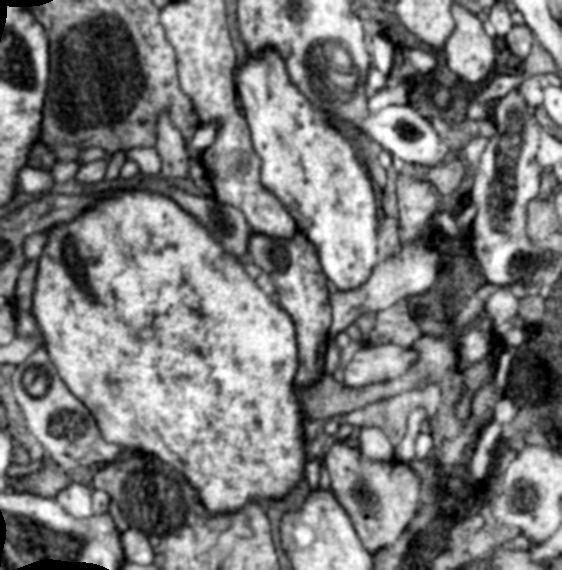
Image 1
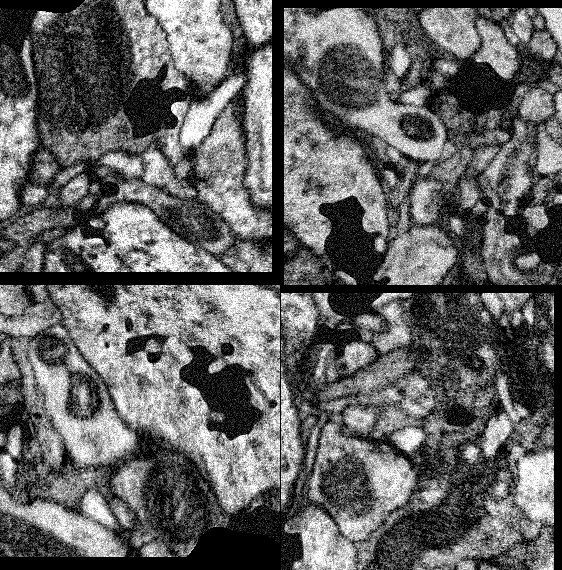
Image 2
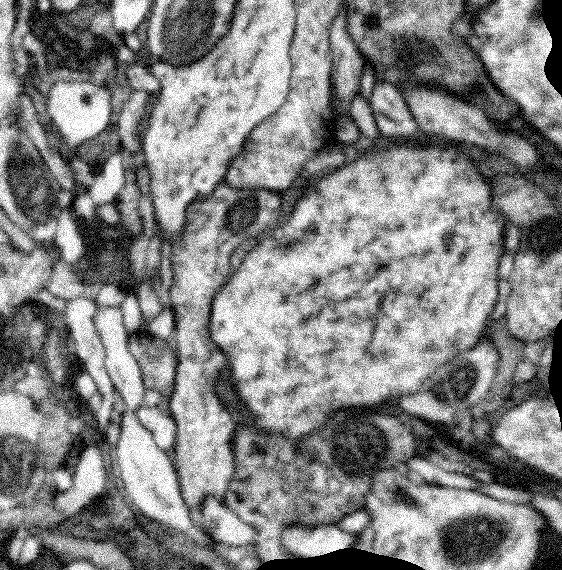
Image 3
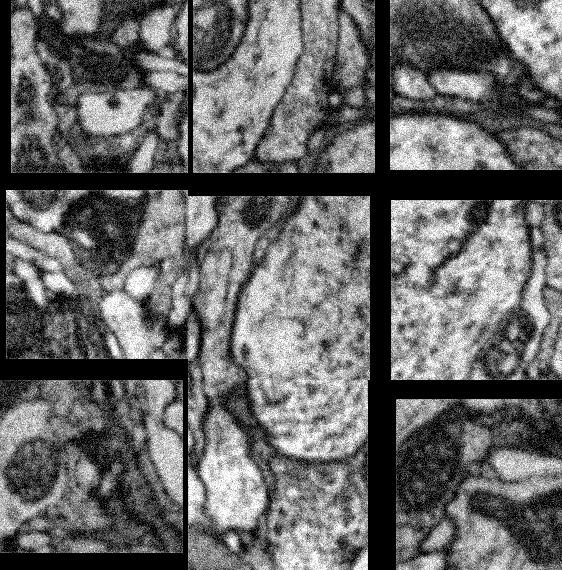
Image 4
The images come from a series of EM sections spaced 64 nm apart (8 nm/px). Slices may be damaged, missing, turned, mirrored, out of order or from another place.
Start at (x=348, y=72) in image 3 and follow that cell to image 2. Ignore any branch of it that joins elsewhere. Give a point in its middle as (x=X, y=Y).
(x=155, y=172)

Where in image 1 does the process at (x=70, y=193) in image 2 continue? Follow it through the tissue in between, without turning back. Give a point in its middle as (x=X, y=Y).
(x=93, y=172)

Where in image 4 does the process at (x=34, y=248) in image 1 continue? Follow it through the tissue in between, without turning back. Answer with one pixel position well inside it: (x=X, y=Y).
(x=535, y=213)

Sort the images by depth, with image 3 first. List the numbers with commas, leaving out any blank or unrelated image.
3, 4, 1, 2

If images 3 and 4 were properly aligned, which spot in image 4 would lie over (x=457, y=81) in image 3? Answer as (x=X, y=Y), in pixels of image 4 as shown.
(x=472, y=45)

